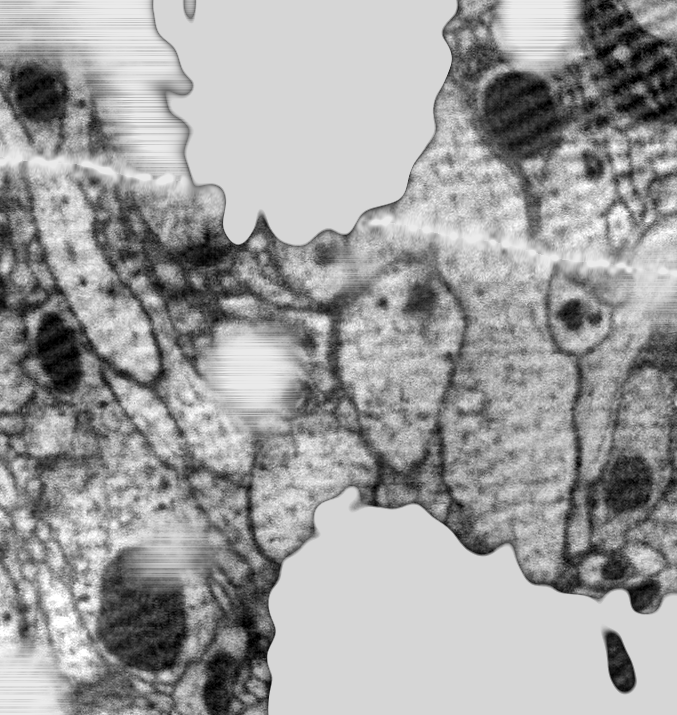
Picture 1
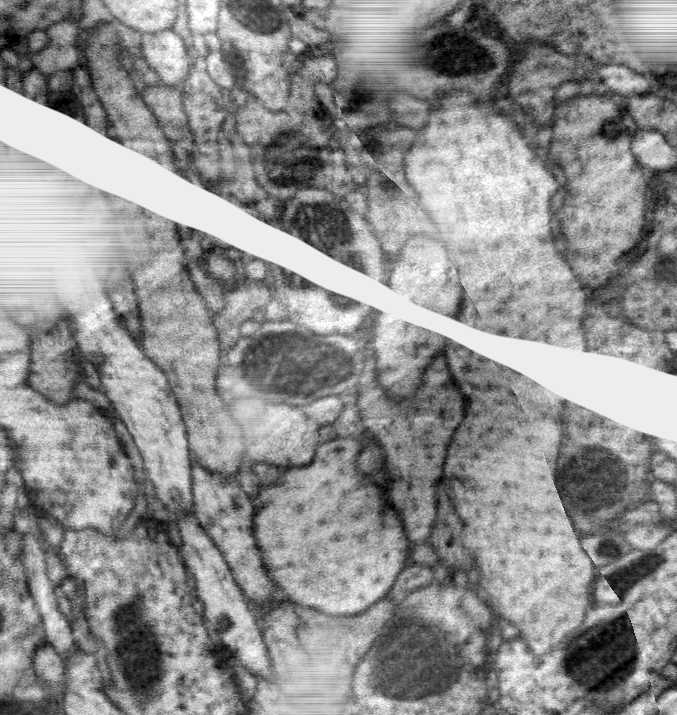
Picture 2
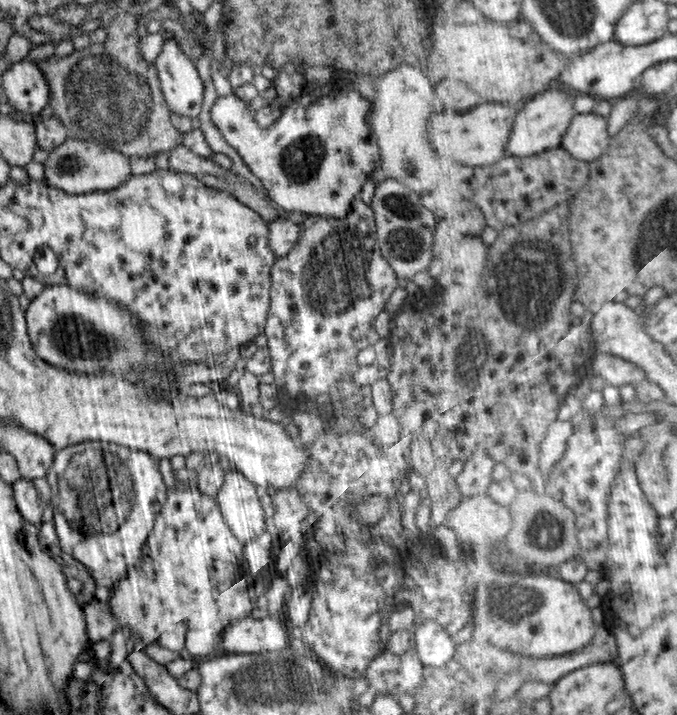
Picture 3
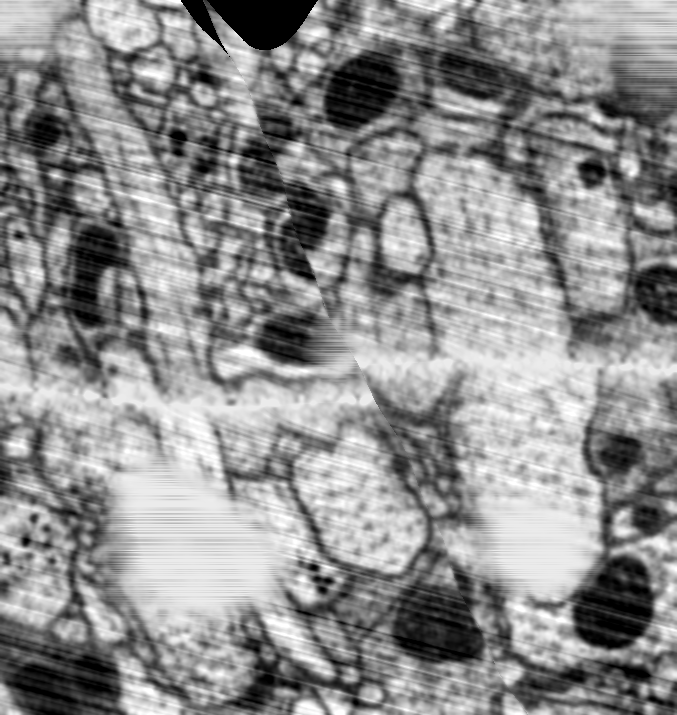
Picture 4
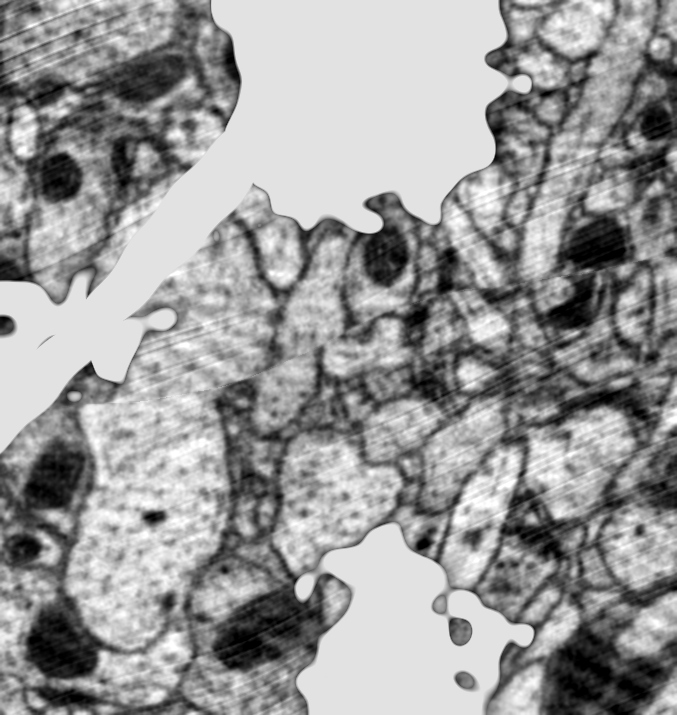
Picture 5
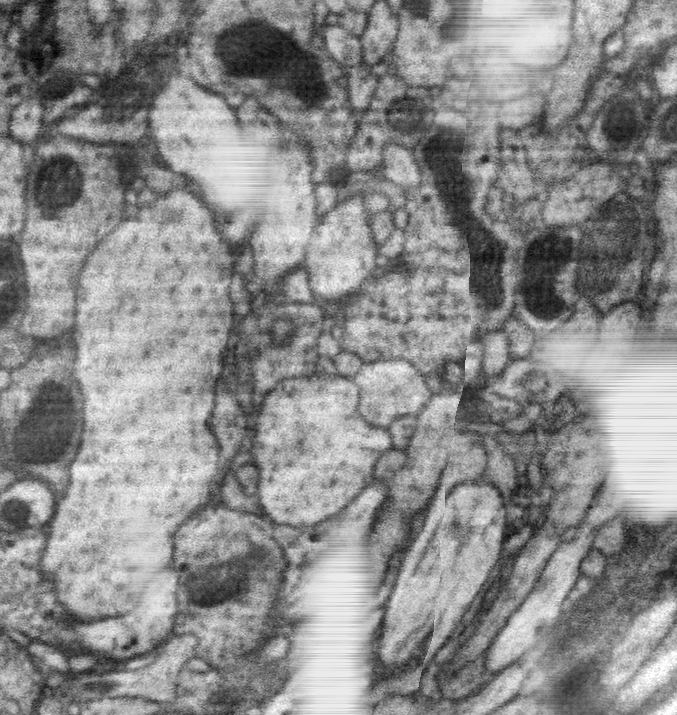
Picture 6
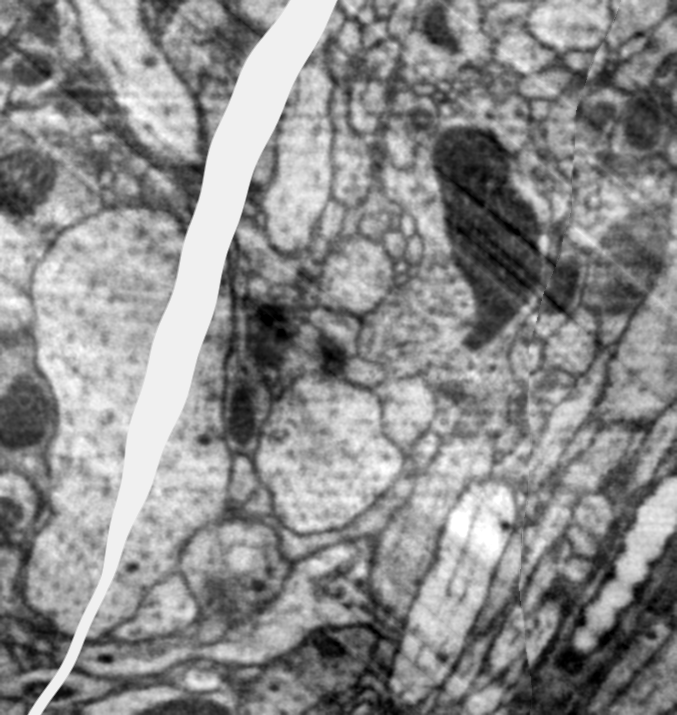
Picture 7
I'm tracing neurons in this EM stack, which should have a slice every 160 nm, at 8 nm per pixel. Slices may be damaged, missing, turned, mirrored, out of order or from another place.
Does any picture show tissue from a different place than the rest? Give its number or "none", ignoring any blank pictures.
3

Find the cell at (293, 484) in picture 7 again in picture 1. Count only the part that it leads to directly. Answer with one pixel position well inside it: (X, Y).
(312, 492)

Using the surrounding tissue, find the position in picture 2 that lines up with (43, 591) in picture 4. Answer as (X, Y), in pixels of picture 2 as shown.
(23, 619)

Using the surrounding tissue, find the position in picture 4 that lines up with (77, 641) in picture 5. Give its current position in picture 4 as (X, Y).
(604, 606)

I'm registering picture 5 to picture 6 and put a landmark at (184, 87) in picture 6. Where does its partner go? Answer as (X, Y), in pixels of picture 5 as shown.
(179, 85)

